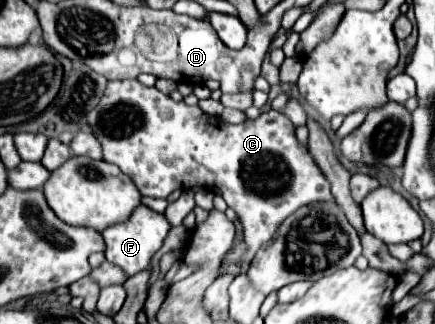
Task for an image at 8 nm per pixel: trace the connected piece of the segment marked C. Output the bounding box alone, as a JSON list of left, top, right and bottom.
[86,79,334,265]

